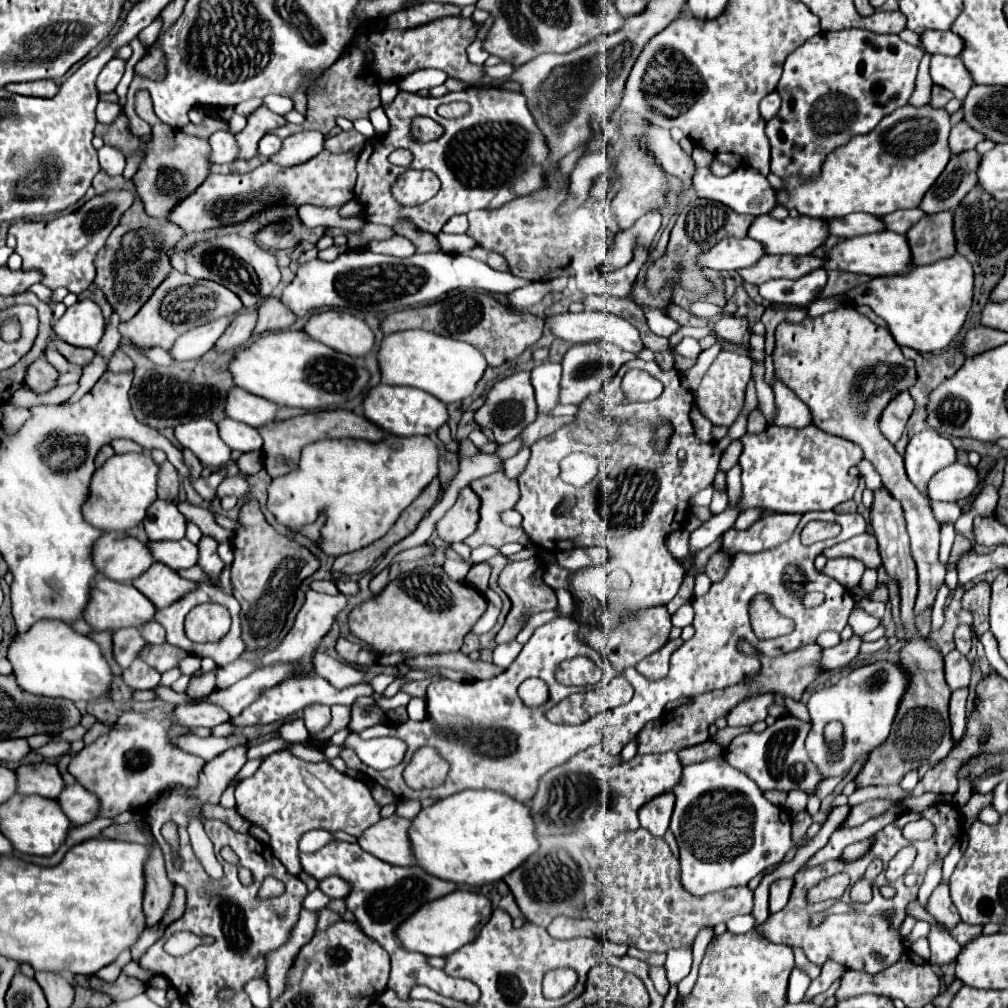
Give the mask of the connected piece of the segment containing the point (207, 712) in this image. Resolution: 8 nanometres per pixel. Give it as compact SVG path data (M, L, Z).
M207 703L177 707L175 717L181 717L181 721L187 723L189 727L207 727L207 729L229 721L223 709L215 709L215 705L207 705Z

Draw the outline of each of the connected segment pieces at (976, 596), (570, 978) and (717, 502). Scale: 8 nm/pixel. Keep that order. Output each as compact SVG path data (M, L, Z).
M979 581L971 589L967 589L961 597L961 607L965 607L973 615L973 629L977 633L989 629L989 601L991 601L989 595L991 595L989 583Z
M569 967L553 969L543 979L543 995L547 999L559 999L577 985L577 973Z
M715 489L713 493L713 501L711 501L711 511L713 513L721 513L725 507L729 505L729 495L727 495L727 489Z

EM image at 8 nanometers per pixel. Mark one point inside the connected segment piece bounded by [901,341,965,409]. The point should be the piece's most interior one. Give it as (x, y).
(933, 369)

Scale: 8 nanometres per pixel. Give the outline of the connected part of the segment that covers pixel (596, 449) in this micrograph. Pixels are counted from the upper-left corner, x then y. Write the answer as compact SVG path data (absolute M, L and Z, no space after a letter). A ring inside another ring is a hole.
M643 359L625 363L613 377L613 381L609 381L599 393L591 395L587 399L587 405L583 403L583 407L589 407L591 411L587 413L595 417L627 421L625 431L635 429L635 445L631 445L627 437L601 445L575 443L571 439L571 425L555 431L549 437L539 439L531 447L531 459L525 471L517 479L521 499L517 501L515 509L523 515L523 529L529 539L545 551L569 551L591 545L607 547L611 551L611 559L605 563L603 569L623 569L633 581L629 593L623 597L625 603L621 603L627 613L667 605L679 591L685 569L679 559L669 553L665 539L673 529L681 529L687 523L687 511L693 495L713 485L719 467L719 455L711 437L711 421L707 421L707 417L703 417L703 413L695 405L693 393L681 387L677 369L661 371L655 361L645 363ZM633 367L645 369L663 383L663 393L659 399L653 399L649 403L623 401L619 383L623 371ZM647 419L649 423L671 423L673 431L663 451L657 451L653 443L647 443ZM679 449L685 451L685 461L677 459ZM575 451L591 453L599 461L597 479L579 489L563 483L559 477L561 459ZM679 513L685 513L685 519L679 519Z

